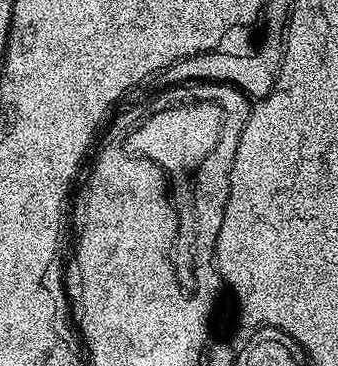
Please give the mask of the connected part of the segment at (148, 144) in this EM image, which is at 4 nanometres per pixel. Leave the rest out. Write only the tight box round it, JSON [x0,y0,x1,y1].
[116,99,221,187]

